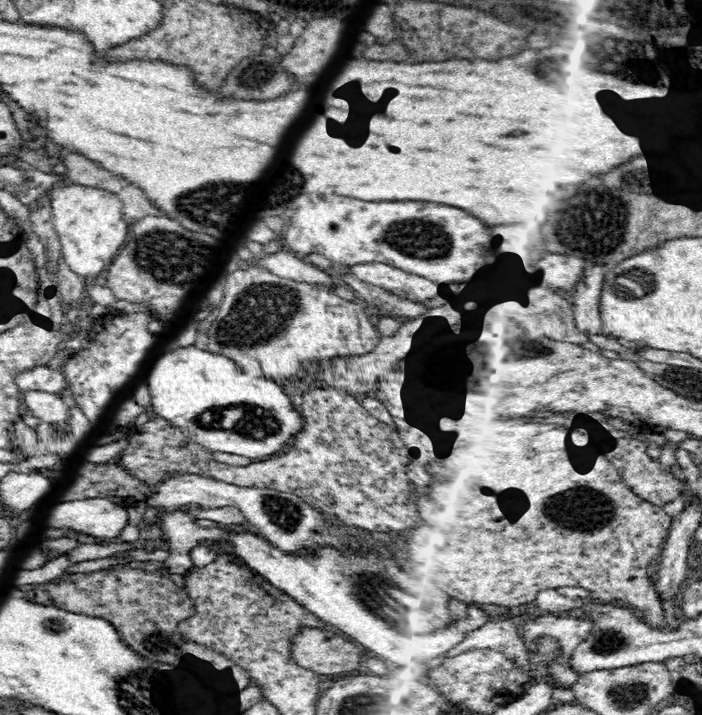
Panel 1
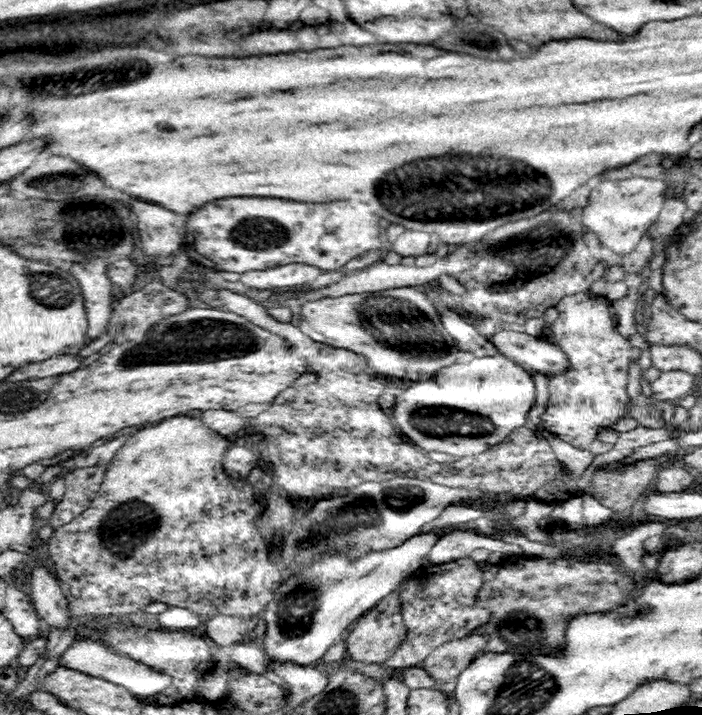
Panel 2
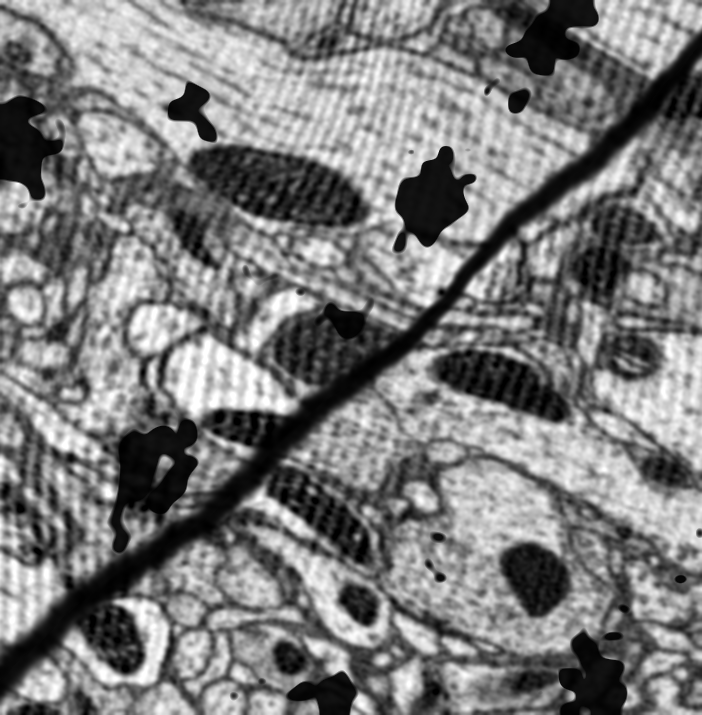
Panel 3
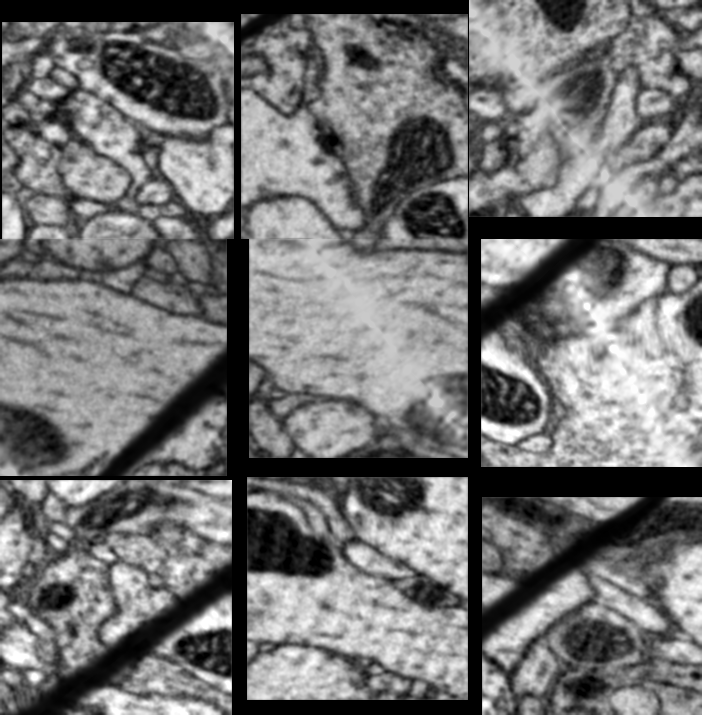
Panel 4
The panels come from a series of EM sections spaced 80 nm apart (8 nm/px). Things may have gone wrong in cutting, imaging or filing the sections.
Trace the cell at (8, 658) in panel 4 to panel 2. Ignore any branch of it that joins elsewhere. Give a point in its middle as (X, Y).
(671, 386)

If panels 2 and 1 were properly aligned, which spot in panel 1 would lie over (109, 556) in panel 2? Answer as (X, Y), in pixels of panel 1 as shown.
(604, 537)

